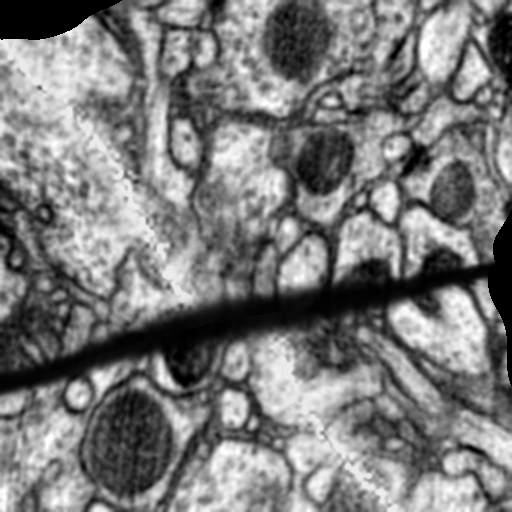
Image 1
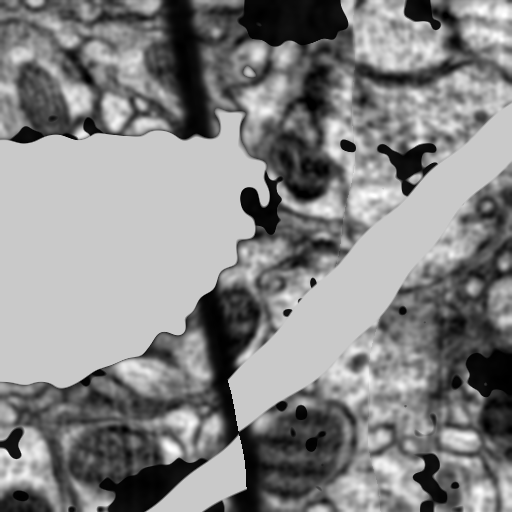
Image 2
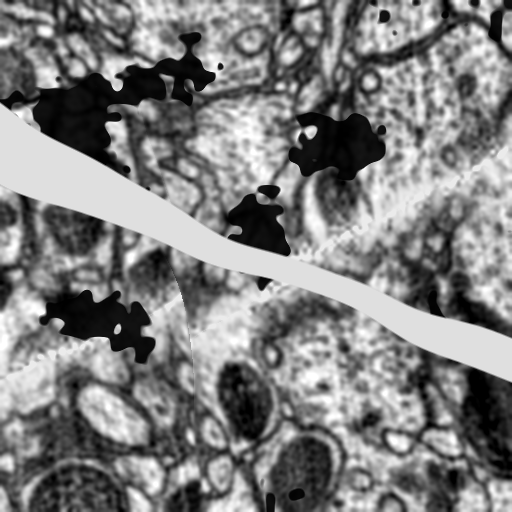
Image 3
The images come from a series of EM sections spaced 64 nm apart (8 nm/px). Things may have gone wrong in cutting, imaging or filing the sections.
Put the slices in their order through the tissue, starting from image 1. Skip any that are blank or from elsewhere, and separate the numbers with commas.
1, 2, 3

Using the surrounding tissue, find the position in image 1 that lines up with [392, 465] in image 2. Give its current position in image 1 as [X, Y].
[55, 430]

